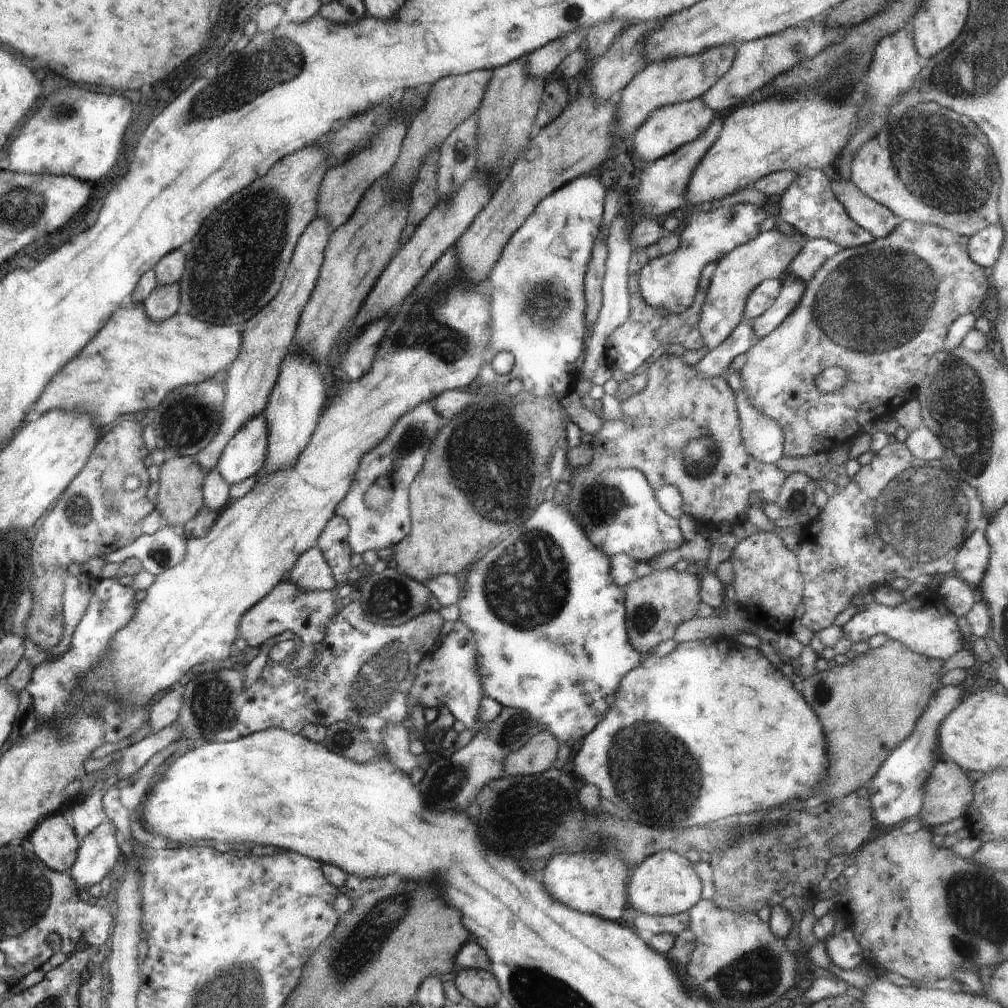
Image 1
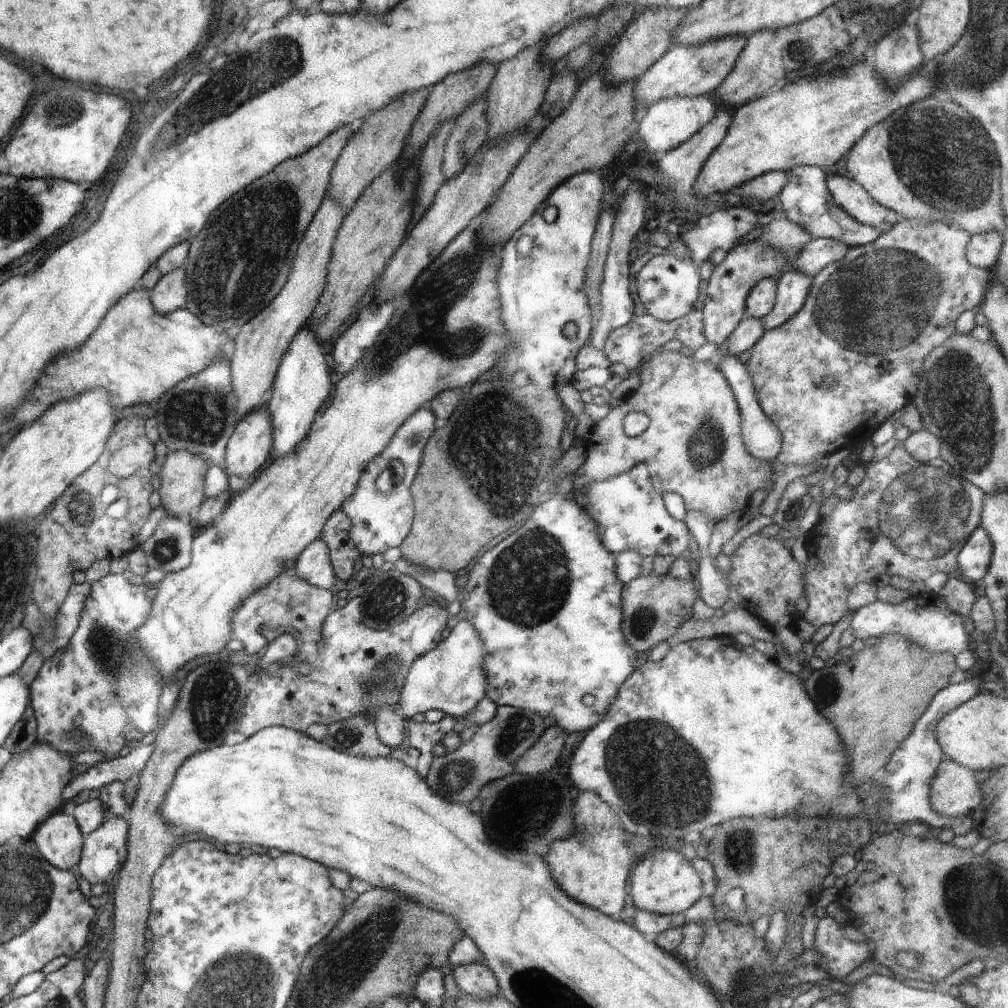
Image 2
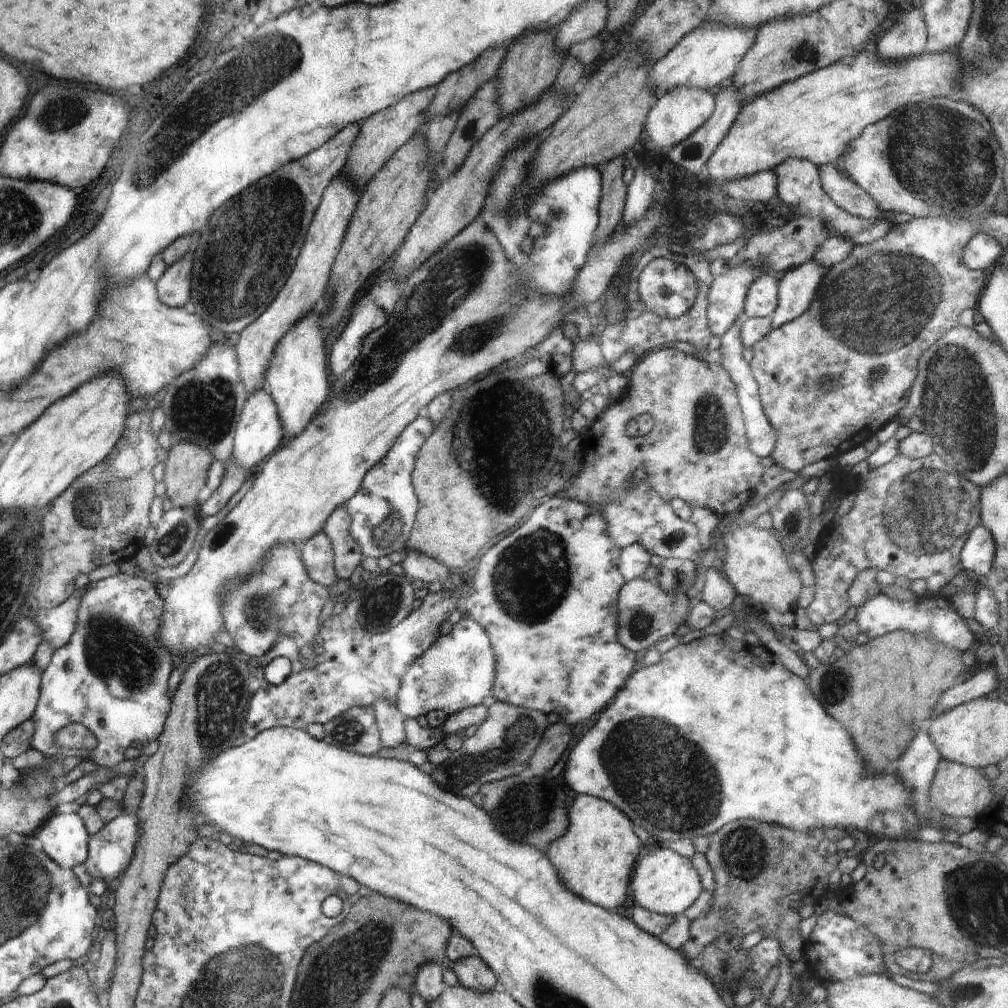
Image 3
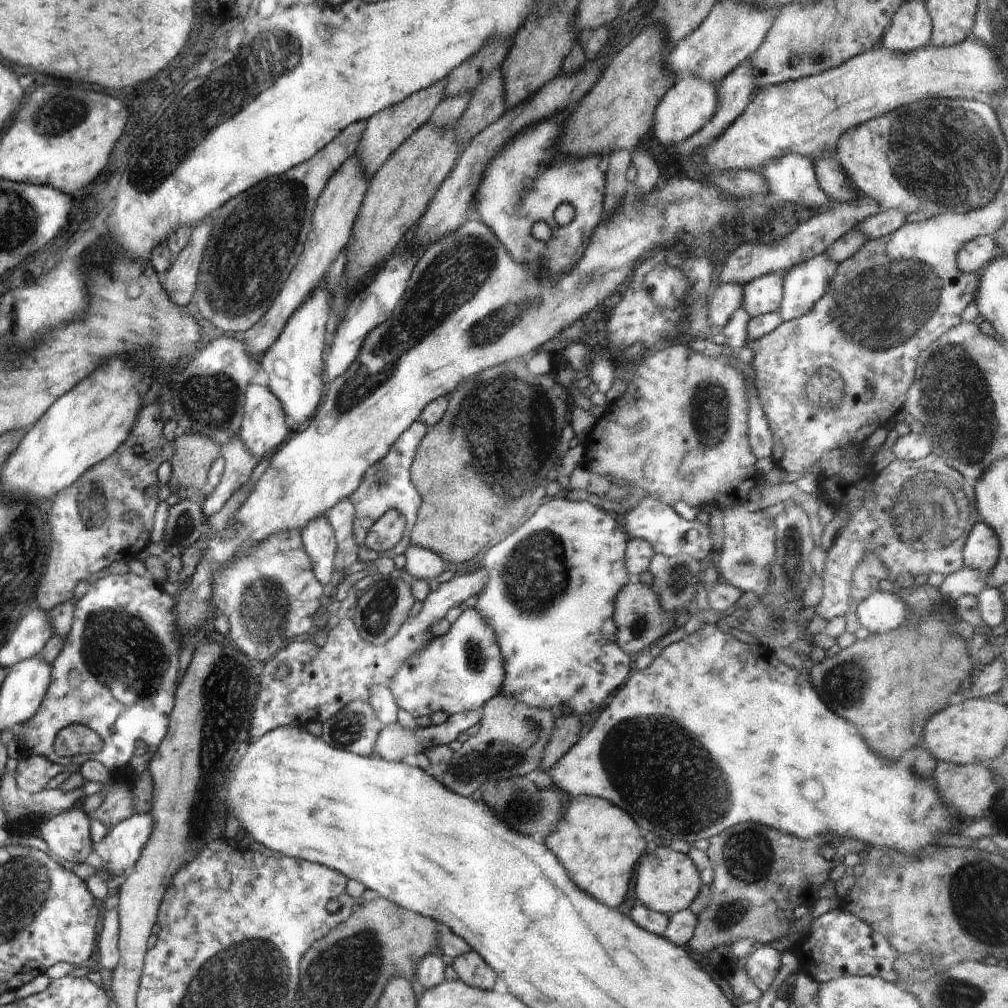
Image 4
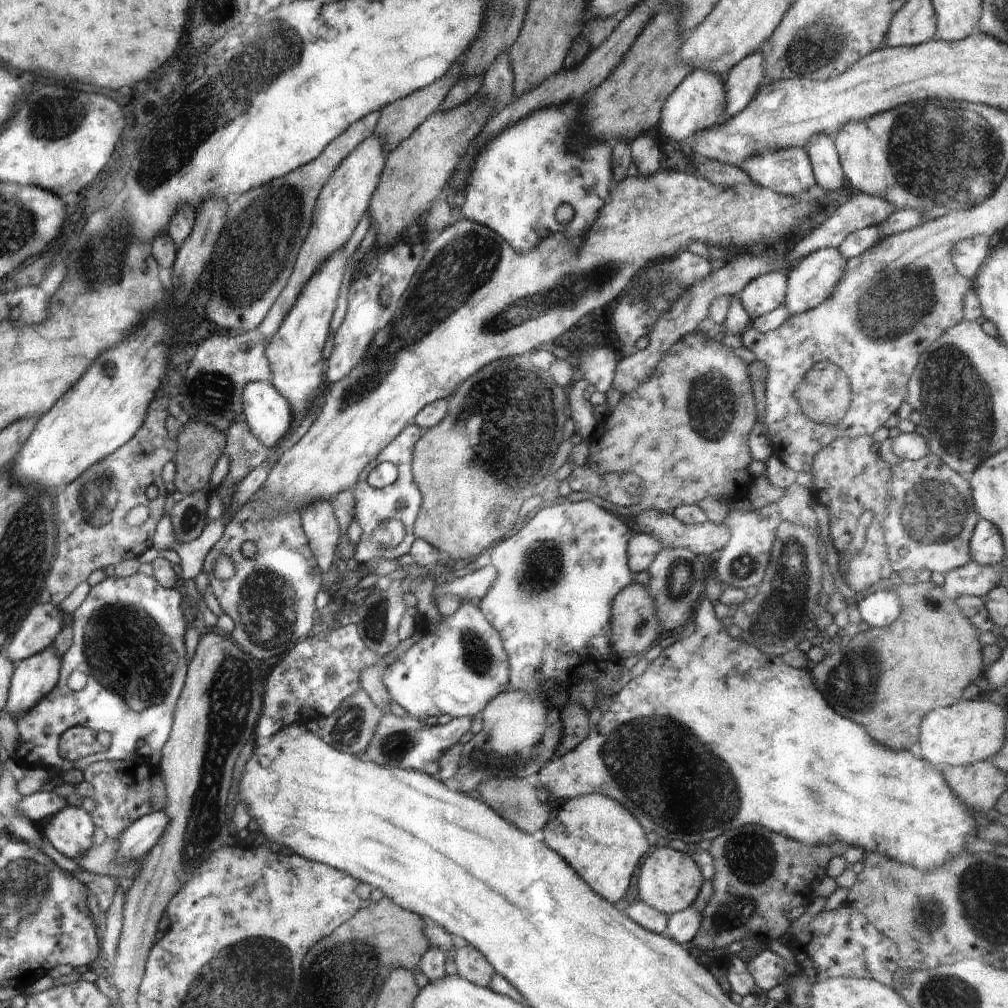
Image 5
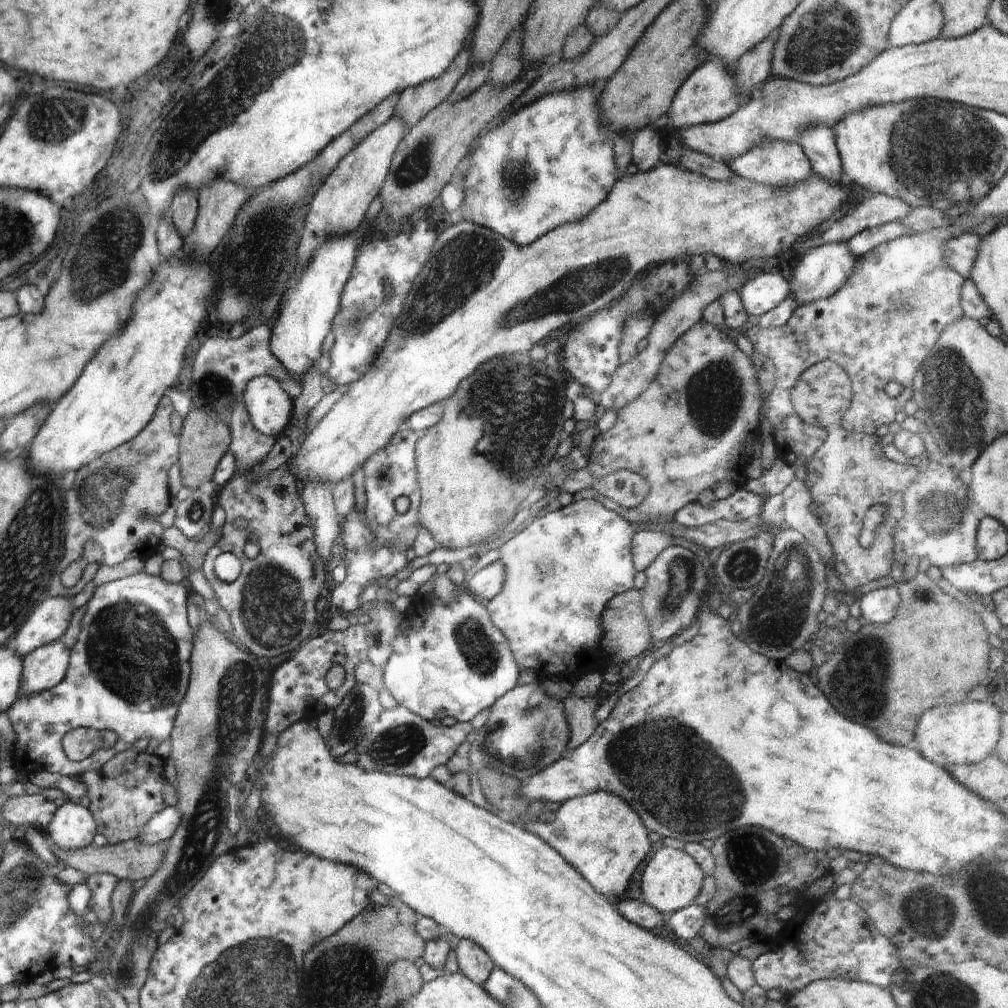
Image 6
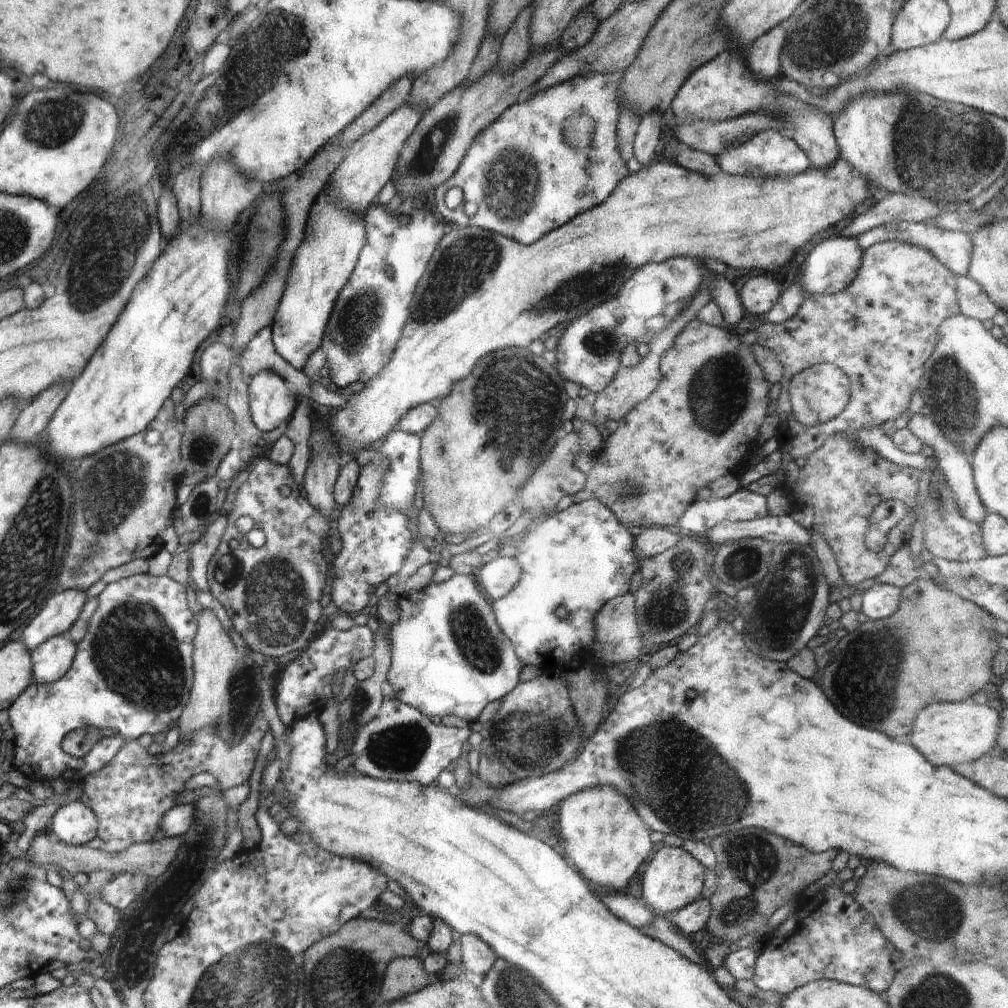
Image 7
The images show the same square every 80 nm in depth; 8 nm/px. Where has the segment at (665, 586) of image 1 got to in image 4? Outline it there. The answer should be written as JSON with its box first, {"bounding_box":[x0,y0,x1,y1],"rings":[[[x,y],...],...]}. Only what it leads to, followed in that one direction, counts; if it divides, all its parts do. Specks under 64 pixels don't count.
{"bounding_box":[614,579,676,657],"rings":[[[632,579],[626,583],[618,593],[614,611],[614,622],[618,630],[616,631],[616,644],[624,648],[626,654],[632,657],[634,654],[642,654],[655,644],[661,644],[667,630],[676,620],[676,614],[670,615],[659,604],[659,596],[653,592],[651,587]]]}

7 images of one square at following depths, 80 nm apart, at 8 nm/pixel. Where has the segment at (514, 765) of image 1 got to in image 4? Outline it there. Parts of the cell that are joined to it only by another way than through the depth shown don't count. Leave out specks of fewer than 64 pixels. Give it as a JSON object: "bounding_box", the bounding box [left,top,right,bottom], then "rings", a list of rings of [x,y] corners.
{"bounding_box":[544,711,582,768],"rings":[[[565,711],[555,720],[550,744],[546,746],[546,754],[544,754],[546,768],[554,765],[580,740],[580,730],[582,730],[582,724],[574,714]]]}

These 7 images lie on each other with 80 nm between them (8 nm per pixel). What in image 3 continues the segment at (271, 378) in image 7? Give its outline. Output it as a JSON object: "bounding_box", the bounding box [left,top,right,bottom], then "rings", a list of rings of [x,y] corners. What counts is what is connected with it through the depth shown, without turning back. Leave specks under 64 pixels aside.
{"bounding_box":[232,388,286,474],"rings":[[[266,388],[254,389],[244,403],[235,430],[232,459],[251,474],[268,456],[280,448],[284,440],[286,440],[285,430],[274,399]]]}

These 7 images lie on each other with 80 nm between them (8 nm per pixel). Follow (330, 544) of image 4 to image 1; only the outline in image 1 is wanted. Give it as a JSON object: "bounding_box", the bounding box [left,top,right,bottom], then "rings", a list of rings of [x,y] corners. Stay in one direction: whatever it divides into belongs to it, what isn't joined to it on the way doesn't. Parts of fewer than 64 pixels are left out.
{"bounding_box":[288,545,337,591],"rings":[[[316,545],[298,558],[298,562],[289,572],[288,580],[298,588],[312,591],[333,591],[337,585],[320,548]]]}

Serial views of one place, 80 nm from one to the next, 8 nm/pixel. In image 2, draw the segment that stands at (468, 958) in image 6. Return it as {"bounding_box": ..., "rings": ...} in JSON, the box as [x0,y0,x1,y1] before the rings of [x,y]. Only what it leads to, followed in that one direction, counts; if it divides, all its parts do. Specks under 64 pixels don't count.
{"bounding_box":[449,962,500,999],"rings":[[[484,962],[461,964],[449,970],[462,993],[481,999],[489,999],[500,994],[497,978]]]}

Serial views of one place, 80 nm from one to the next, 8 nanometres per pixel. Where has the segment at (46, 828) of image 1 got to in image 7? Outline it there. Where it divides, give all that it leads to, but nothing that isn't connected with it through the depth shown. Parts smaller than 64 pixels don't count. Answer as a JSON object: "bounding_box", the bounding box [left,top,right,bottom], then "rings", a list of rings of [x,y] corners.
{"bounding_box":[52,801,98,845],"rings":[[[80,801],[58,809],[52,818],[52,835],[61,843],[86,845],[98,836],[98,816]]]}

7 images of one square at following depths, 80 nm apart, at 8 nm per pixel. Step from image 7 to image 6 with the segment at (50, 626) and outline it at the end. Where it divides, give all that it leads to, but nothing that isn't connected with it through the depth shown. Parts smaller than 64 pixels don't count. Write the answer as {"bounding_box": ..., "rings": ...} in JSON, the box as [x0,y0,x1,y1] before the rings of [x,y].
{"bounding_box":[12,598,75,657],"rings":[[[47,598],[36,608],[36,614],[28,618],[28,626],[16,635],[12,644],[14,650],[23,657],[41,646],[60,640],[67,632],[75,610],[72,598]]]}

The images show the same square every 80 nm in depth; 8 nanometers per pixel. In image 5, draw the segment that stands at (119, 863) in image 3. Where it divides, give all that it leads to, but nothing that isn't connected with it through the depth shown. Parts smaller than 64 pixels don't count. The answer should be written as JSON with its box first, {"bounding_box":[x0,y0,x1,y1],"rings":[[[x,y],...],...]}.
{"bounding_box":[117,811,169,859],"rings":[[[153,811],[133,823],[118,840],[121,847],[117,851],[120,857],[142,859],[159,841],[169,823],[169,816],[164,811]]]}

